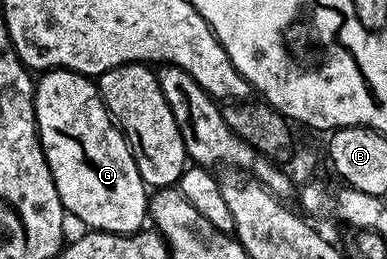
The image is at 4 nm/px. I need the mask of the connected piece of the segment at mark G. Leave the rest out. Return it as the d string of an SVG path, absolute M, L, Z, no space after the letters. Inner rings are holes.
M53 68L41 76L44 77L35 81L36 127L40 130L40 145L46 154L46 162L65 213L69 217L77 216L88 230L125 234L141 231L149 219L150 192L140 176L124 133L100 97L99 87L81 72L69 72L67 68Z

